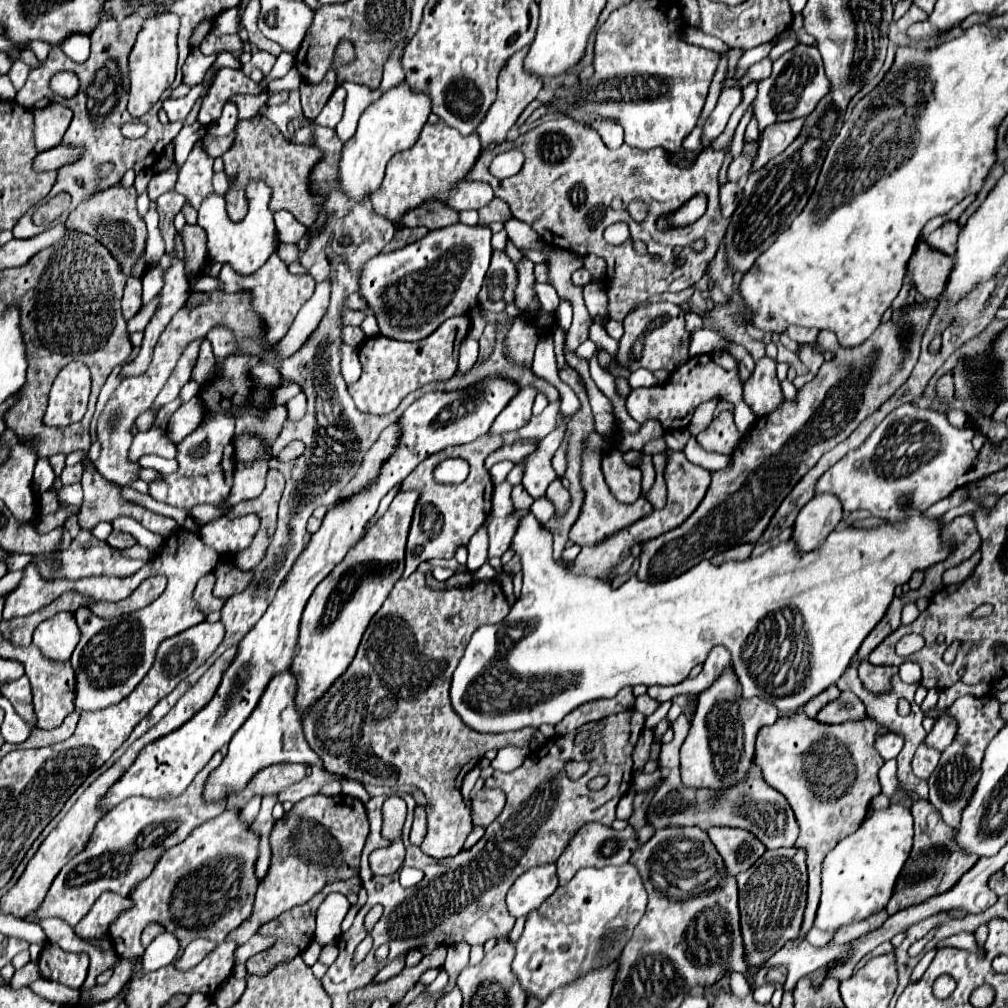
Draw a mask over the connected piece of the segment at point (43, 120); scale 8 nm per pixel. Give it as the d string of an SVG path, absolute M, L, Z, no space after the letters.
M51 102L41 110L33 110L35 148L39 152L43 152L43 150L59 146L65 130L69 128L71 116L73 116L73 112L59 102Z

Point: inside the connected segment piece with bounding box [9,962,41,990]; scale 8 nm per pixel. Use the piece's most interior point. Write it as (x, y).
(28, 975)

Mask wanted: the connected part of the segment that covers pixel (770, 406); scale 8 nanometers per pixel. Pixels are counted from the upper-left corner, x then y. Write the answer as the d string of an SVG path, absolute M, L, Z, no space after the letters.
M761 358L755 364L753 374L743 384L743 402L749 406L759 406L759 414L769 414L781 406L783 392L775 374L777 362L771 358Z

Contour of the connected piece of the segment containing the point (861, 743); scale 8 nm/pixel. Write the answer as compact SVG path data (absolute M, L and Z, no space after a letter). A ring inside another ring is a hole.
M799 712L777 718L775 724L763 726L757 734L755 764L761 766L765 782L779 790L791 804L801 828L795 846L807 850L809 900L801 936L813 926L819 906L823 858L839 840L861 826L873 796L881 794L877 772L885 760L873 748L875 734L881 730L883 726L871 718L845 724L823 724Z

